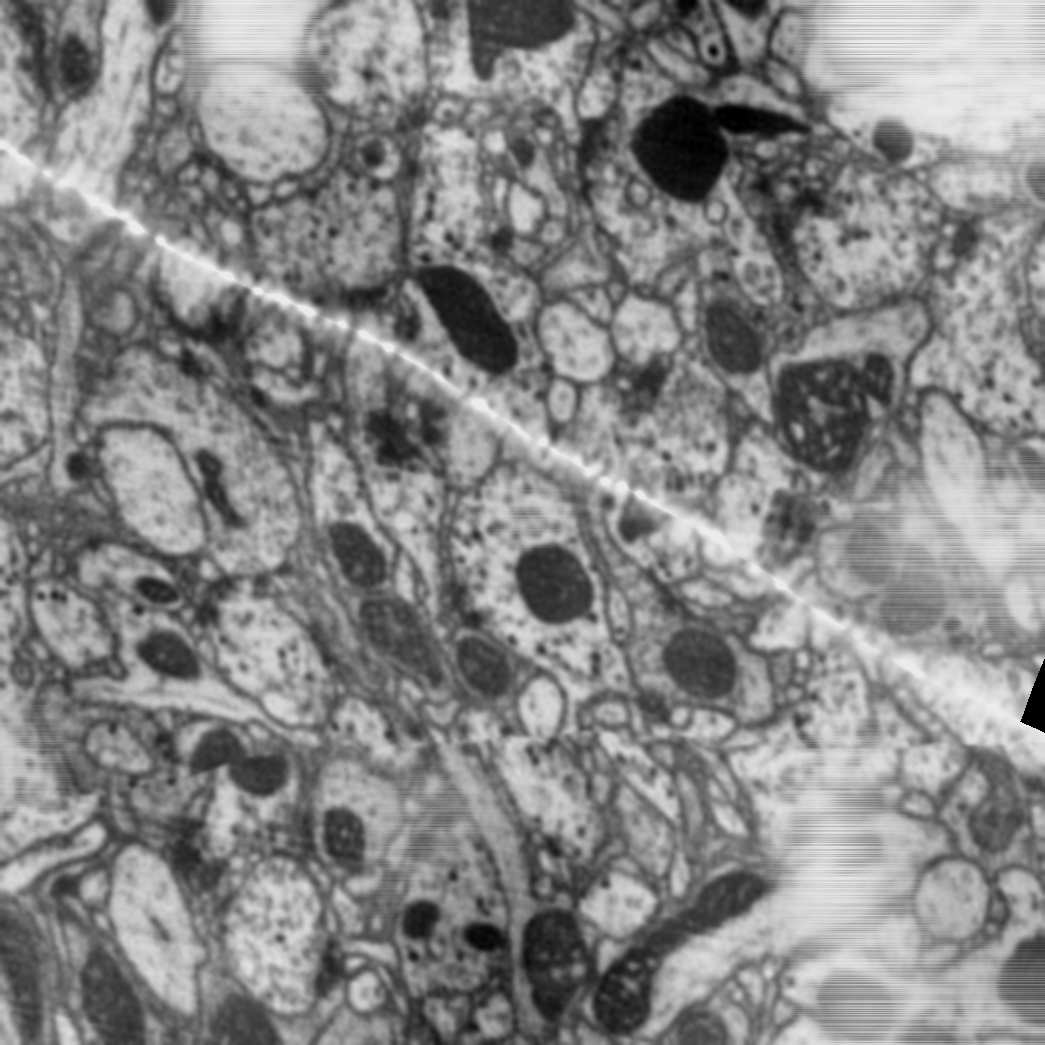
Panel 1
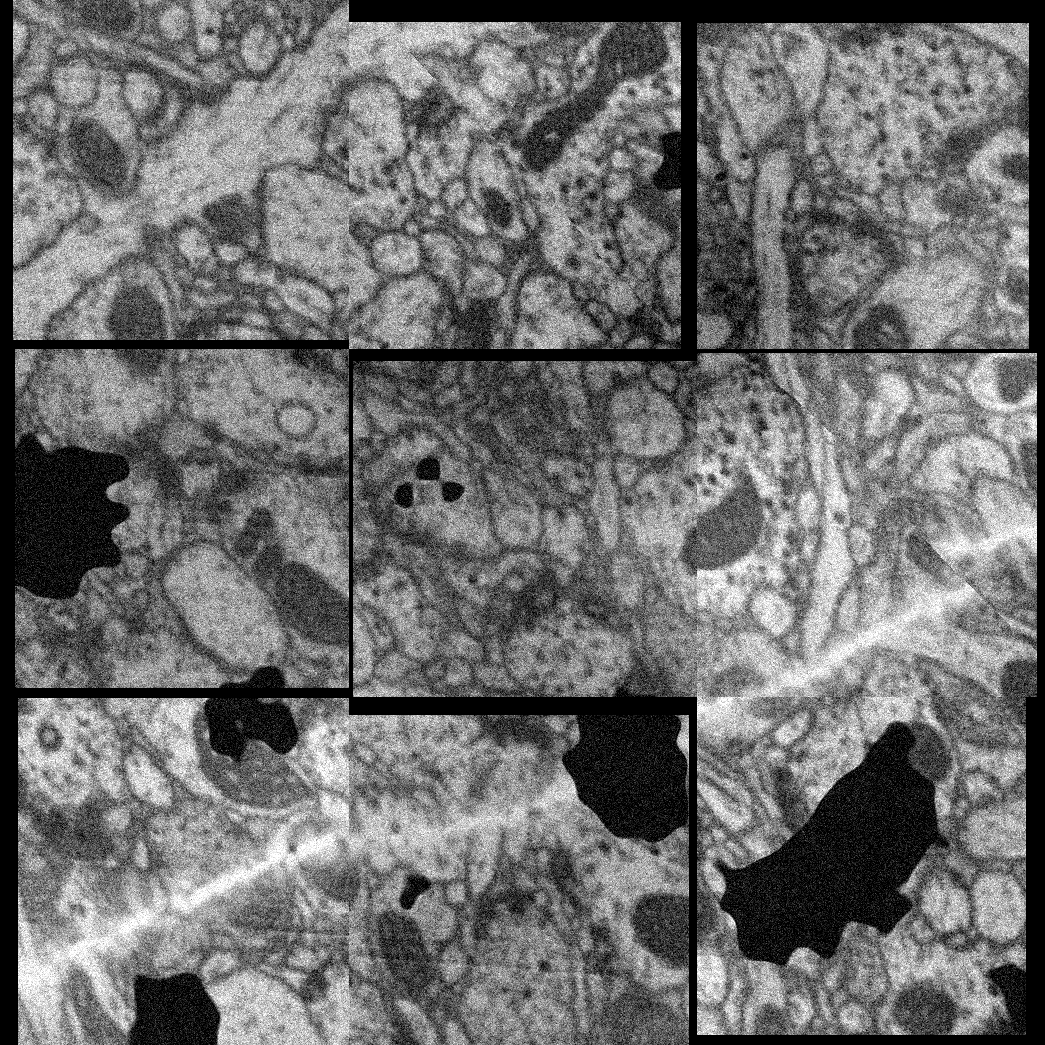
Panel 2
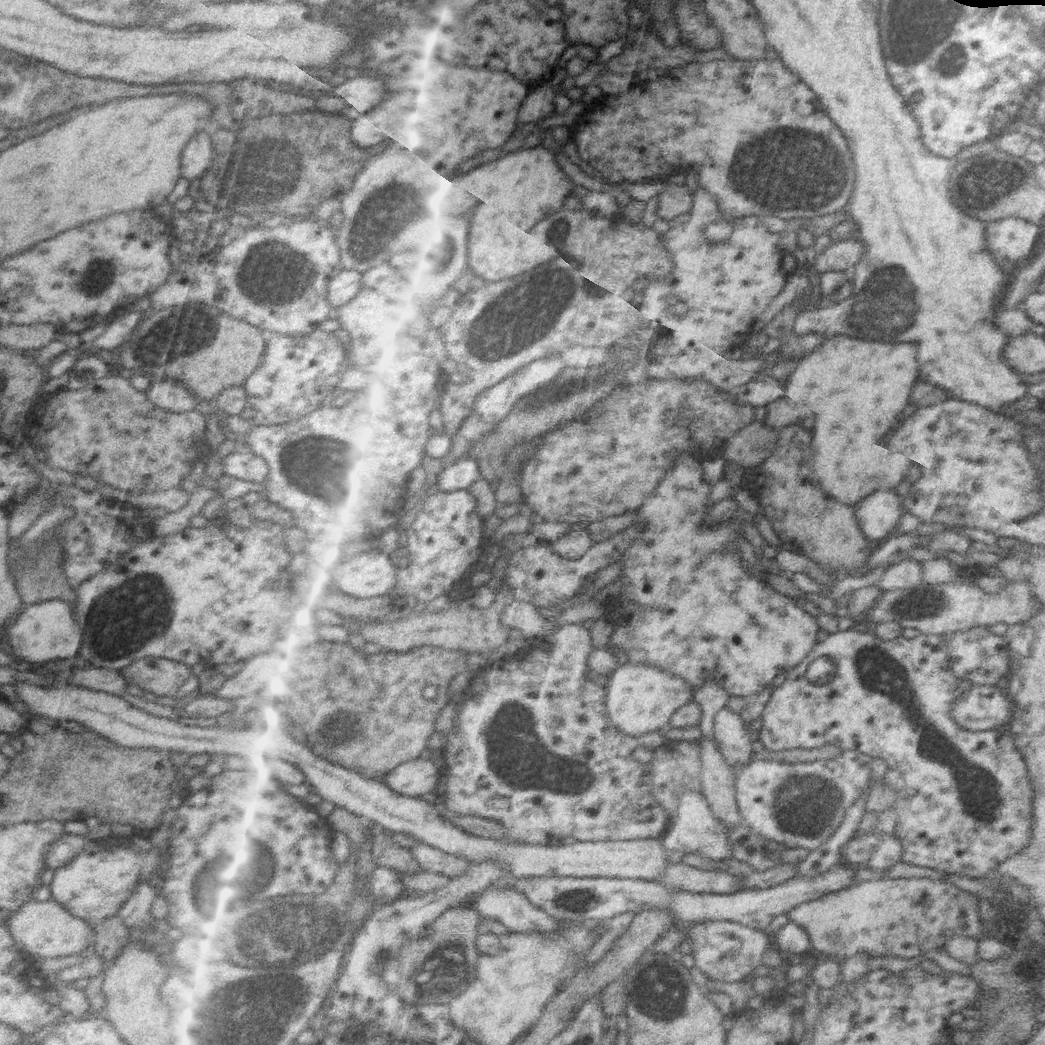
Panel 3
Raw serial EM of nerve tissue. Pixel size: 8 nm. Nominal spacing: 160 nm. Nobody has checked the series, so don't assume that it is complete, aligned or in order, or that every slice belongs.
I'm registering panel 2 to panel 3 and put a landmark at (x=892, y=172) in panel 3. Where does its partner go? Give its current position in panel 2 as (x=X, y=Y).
(x=114, y=239)

